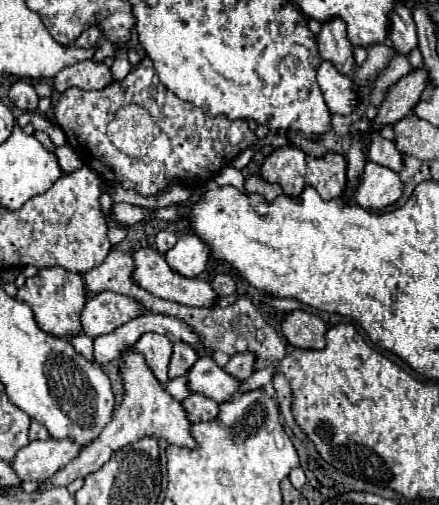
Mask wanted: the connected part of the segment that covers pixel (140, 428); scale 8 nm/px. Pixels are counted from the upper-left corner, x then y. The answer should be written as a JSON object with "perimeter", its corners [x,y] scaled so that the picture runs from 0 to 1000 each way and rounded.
{"perimeter":[[[289,689],[289,693],[276,701],[276,713],[271,713],[271,741],[276,741],[276,752],[280,752],[285,780],[280,780],[280,792],[276,792],[271,808],[257,816],[253,836],[235,848],[235,855],[226,859],[221,871],[212,871],[203,883],[194,883],[194,891],[189,891],[166,915],[157,915],[157,923],[148,923],[148,931],[134,931],[134,935],[130,935],[121,947],[112,947],[112,954],[98,958],[93,966],[103,966],[103,962],[157,962],[171,947],[194,947],[194,943],[221,935],[221,931],[253,907],[257,895],[267,895],[267,891],[276,891],[276,887],[285,887],[285,883],[294,883],[294,879],[303,879],[303,875],[312,875],[312,871],[321,871],[321,867],[330,867],[330,863],[358,863],[358,867],[385,875],[385,879],[394,879],[394,883],[412,883],[412,887],[431,887],[431,891],[453,887],[453,879],[444,875],[440,855],[435,855],[440,836],[426,828],[426,816],[421,816],[417,800],[412,800],[408,792],[399,792],[399,788],[376,772],[376,764],[367,764],[367,756],[358,756],[358,749],[349,749],[349,737],[339,733],[339,725],[335,725],[326,701],[317,701],[308,689]]]}

